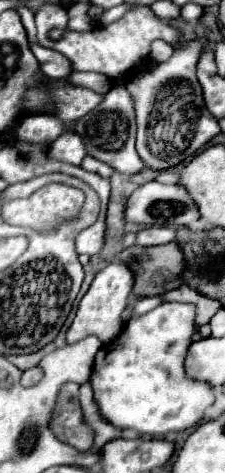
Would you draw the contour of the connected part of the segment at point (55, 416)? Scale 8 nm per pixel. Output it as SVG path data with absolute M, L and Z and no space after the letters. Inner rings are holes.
M67 382L61 388L57 406L49 420L49 428L55 434L55 438L59 436L61 442L79 444L79 450L89 450L93 446L93 432L81 420L77 390L79 390L79 384L73 384L73 382Z

